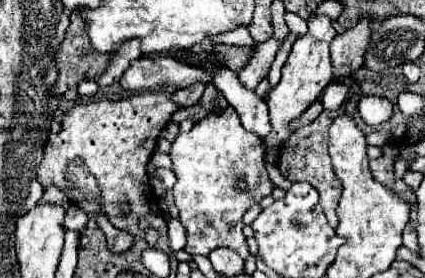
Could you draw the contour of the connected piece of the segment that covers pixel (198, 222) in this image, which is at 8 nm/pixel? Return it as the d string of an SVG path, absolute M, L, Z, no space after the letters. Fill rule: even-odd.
M226 108L222 114L208 114L204 120L196 122L190 132L178 134L170 148L170 158L172 172L178 178L172 194L180 210L180 222L188 232L184 250L192 256L208 256L214 248L232 248L242 258L248 258L250 252L246 236L242 234L242 216L274 190L266 171L262 140L242 127L234 108ZM238 178L246 180L248 190L238 192L234 188Z

